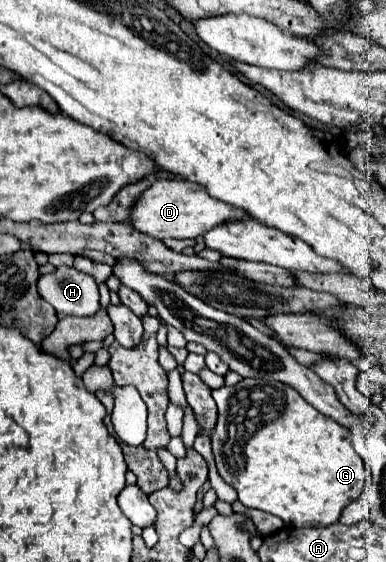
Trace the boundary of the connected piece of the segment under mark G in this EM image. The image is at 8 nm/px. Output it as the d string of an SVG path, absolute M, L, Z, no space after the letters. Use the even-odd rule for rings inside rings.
M244 378L234 386L214 390L212 398L218 404L218 424L210 436L216 466L220 476L236 488L244 506L270 512L290 526L330 526L364 492L370 472L350 440L344 438L344 428L308 404L292 386Z

